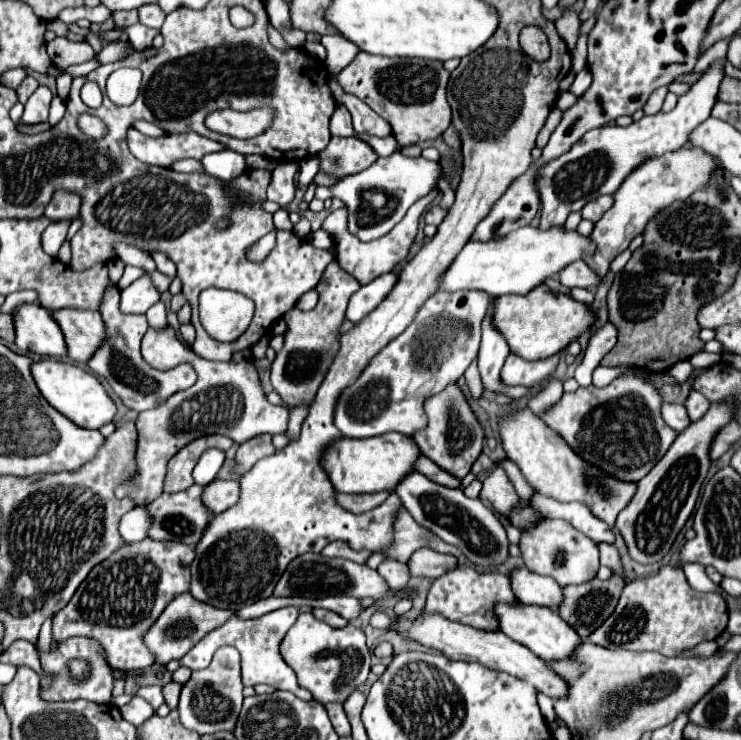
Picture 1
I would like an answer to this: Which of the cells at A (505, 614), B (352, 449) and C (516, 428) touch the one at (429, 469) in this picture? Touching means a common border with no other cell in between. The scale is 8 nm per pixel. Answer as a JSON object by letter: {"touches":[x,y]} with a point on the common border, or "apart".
{"A":"apart","B":{"touches":[415,460]},"C":"apart"}

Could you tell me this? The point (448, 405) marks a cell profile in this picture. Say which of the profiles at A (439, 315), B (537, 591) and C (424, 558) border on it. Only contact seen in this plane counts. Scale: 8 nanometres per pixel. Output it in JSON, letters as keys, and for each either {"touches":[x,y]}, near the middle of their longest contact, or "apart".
{"A":{"touches":[425,411]},"B":"apart","C":"apart"}

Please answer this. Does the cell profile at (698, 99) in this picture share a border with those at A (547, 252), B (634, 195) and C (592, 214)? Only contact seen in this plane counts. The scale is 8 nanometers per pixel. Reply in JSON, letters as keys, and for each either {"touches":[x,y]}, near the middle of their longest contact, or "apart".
{"A":{"touches":[550,228]},"B":{"touches":[643,162]},"C":{"touches":[595,199]}}

